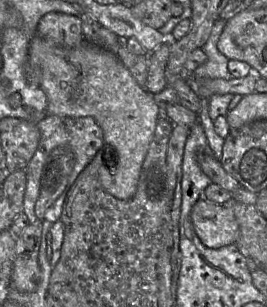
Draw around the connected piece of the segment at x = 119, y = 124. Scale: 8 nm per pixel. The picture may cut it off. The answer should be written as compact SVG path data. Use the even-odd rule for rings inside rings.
M34 36L28 55L32 64L41 69L41 88L48 100L47 115L94 118L103 131L104 144L116 151L115 156L99 168L100 183L112 196L131 199L160 118L155 94L138 84L116 53L85 40L77 47L64 48Z

